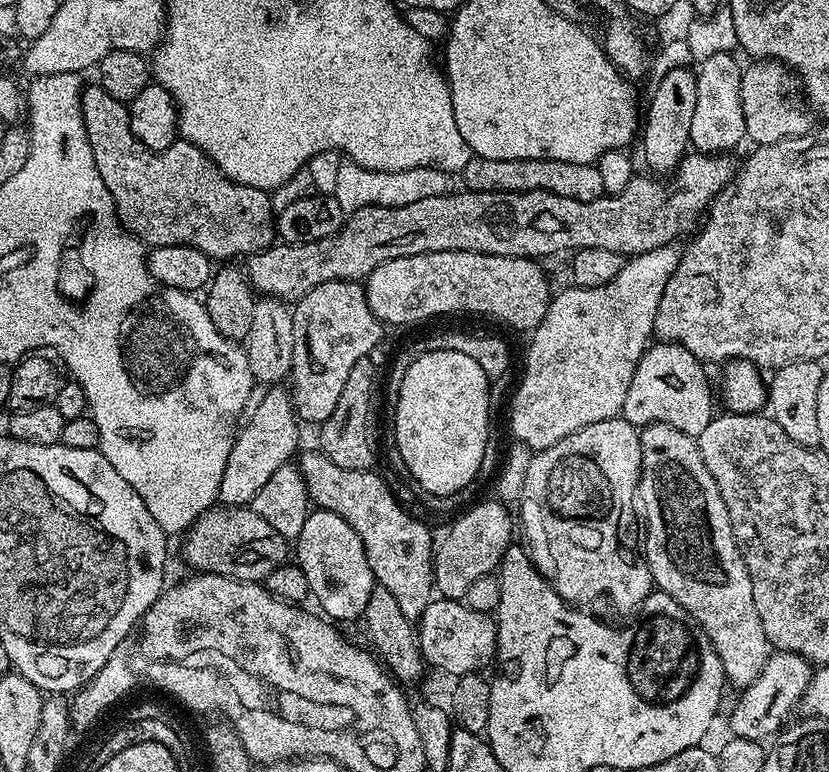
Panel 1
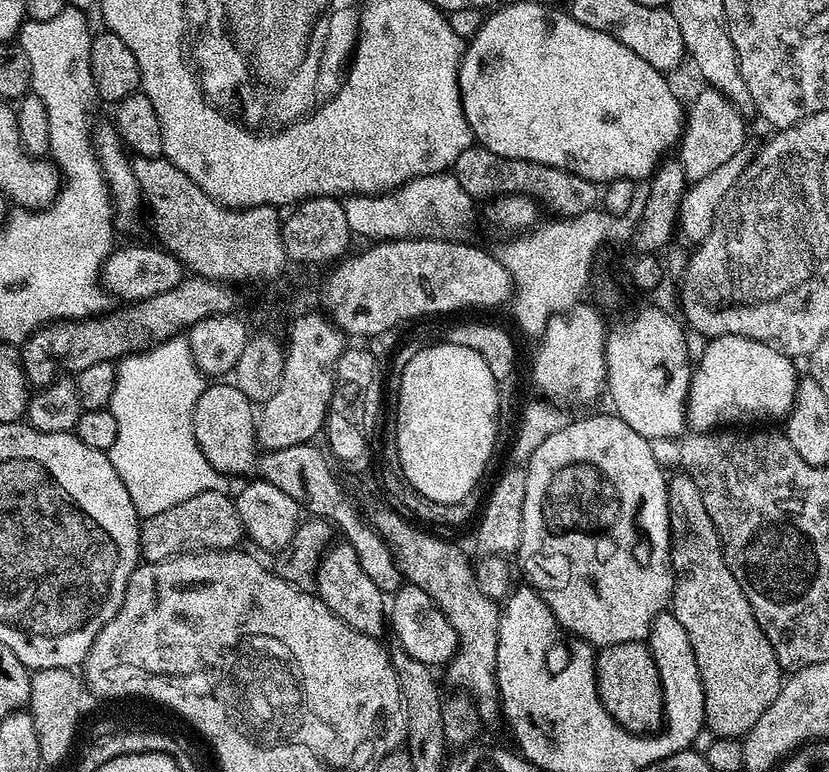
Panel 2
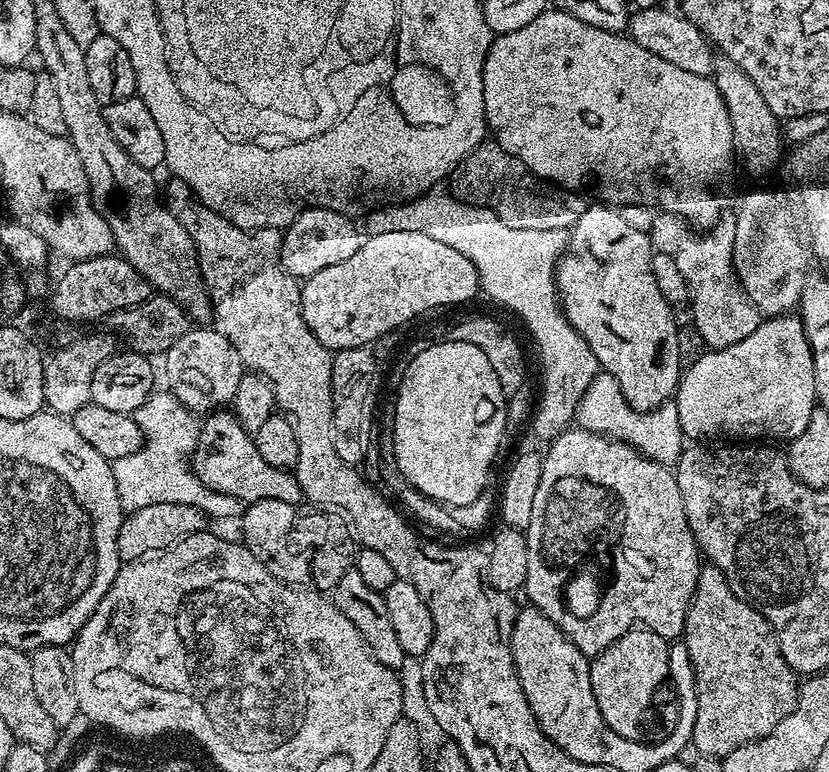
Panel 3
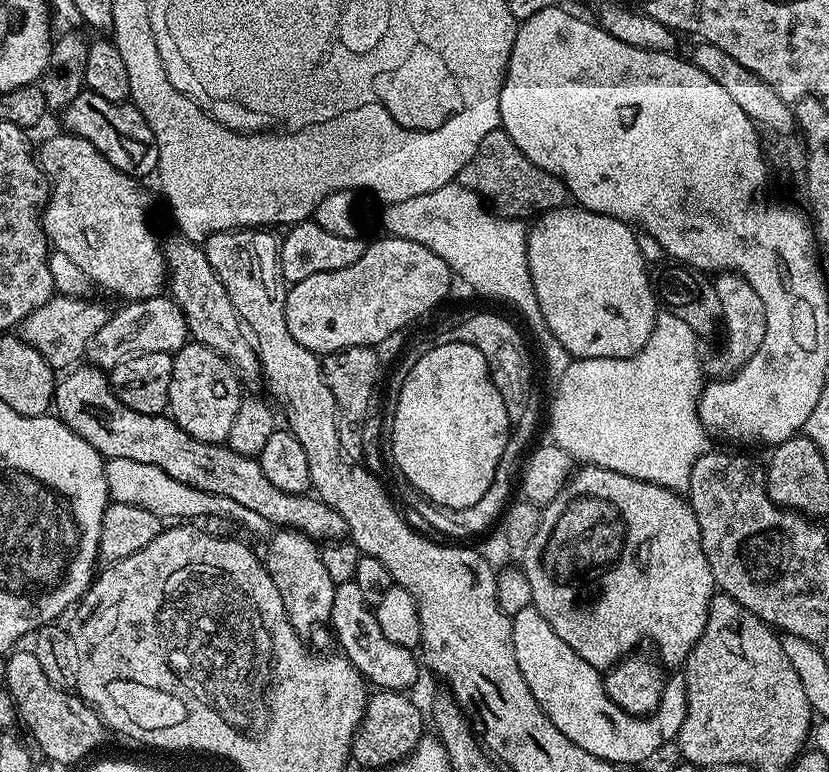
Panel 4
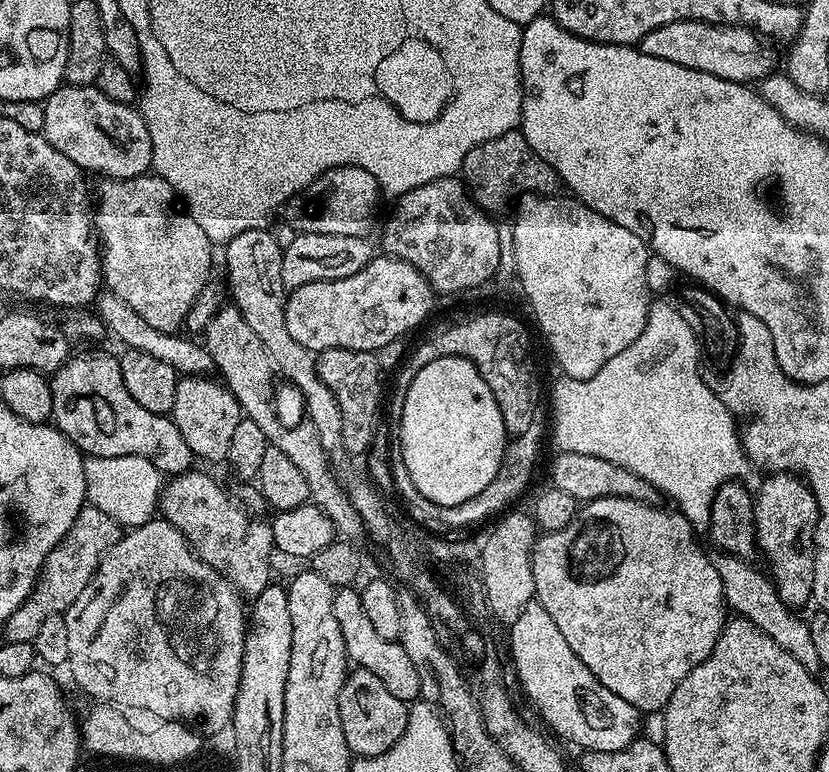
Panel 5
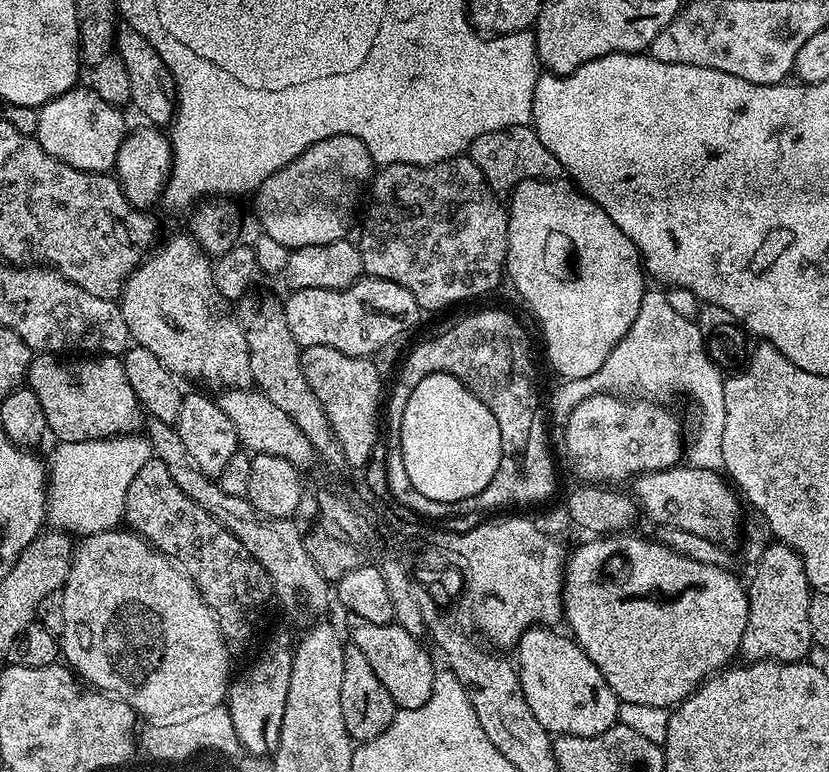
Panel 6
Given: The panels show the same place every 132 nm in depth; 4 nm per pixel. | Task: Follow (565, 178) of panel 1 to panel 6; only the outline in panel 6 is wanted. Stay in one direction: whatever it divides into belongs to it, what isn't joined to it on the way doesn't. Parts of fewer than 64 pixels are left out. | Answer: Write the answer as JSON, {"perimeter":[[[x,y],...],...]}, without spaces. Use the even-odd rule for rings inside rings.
{"perimeter":[[[523,124],[510,126],[506,130],[494,130],[490,134],[482,134],[474,138],[467,155],[482,170],[486,182],[497,194],[510,194],[522,182],[527,180],[560,180],[562,169],[558,158],[542,146],[542,138],[538,138],[535,128]]]}

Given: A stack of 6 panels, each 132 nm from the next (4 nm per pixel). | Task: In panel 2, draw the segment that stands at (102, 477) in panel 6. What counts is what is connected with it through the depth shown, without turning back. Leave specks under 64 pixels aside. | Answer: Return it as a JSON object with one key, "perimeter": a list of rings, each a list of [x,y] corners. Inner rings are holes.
{"perimeter":[[[183,335],[155,344],[153,348],[145,348],[142,352],[134,352],[116,364],[116,381],[110,401],[116,437],[107,454],[114,470],[118,470],[118,478],[122,478],[122,486],[126,486],[130,494],[130,502],[134,502],[136,513],[142,518],[162,514],[162,510],[170,510],[170,506],[178,506],[178,502],[186,502],[186,498],[194,498],[194,494],[221,487],[220,472],[206,462],[206,454],[202,454],[196,441],[194,413],[205,387],[206,377],[196,364]]]}

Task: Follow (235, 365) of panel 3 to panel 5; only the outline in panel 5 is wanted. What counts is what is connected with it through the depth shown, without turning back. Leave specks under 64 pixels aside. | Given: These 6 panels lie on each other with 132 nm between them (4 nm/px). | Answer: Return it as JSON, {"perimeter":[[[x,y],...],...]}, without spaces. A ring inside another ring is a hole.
{"perimeter":[[[211,375],[180,376],[176,381],[174,406],[170,415],[178,426],[178,434],[182,434],[186,446],[190,446],[193,457],[227,461],[230,438],[242,419],[240,404],[227,384]]]}

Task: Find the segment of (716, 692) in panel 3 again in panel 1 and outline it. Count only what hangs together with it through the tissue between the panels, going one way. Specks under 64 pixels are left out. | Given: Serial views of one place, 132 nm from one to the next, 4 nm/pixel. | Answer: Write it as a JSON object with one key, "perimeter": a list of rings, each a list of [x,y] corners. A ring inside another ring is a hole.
{"perimeter":[[[645,424],[639,429],[639,433],[640,445],[642,446],[642,470],[640,471],[640,487],[638,489],[638,508],[644,511],[644,524],[648,527],[648,533],[644,536],[642,559],[648,565],[653,585],[659,591],[670,594],[670,598],[674,598],[674,602],[678,602],[678,606],[686,609],[693,621],[707,634],[708,640],[714,646],[714,650],[724,667],[725,681],[731,687],[733,684],[736,690],[743,690],[754,682],[754,678],[758,678],[758,674],[762,674],[770,655],[770,645],[766,638],[766,630],[762,630],[762,618],[758,618],[758,606],[754,606],[754,586],[750,582],[750,574],[746,570],[740,548],[736,544],[730,514],[726,510],[726,502],[722,502],[718,482],[714,482],[714,478],[710,478],[710,470],[706,470],[706,462],[702,462],[699,443],[693,437],[682,434],[682,430],[674,430],[674,426],[666,426],[665,424]]]}

